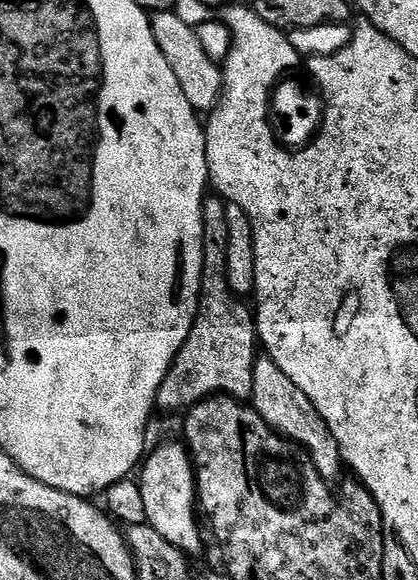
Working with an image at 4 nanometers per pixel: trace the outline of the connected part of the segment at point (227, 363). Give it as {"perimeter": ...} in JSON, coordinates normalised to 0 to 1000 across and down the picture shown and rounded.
{"perimeter":[[[522,336],[486,341],[486,491],[476,498],[476,534],[452,584],[414,619],[376,674],[371,695],[392,714],[435,714],[493,684],[541,681],[589,693],[605,681],[615,547],[603,528],[565,512],[548,495],[538,467],[548,412],[543,357],[545,348]]]}

